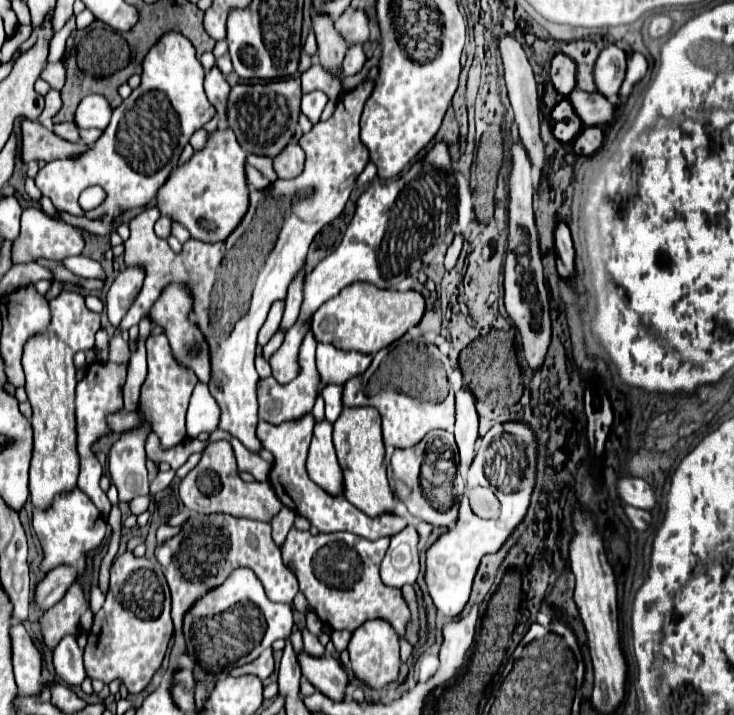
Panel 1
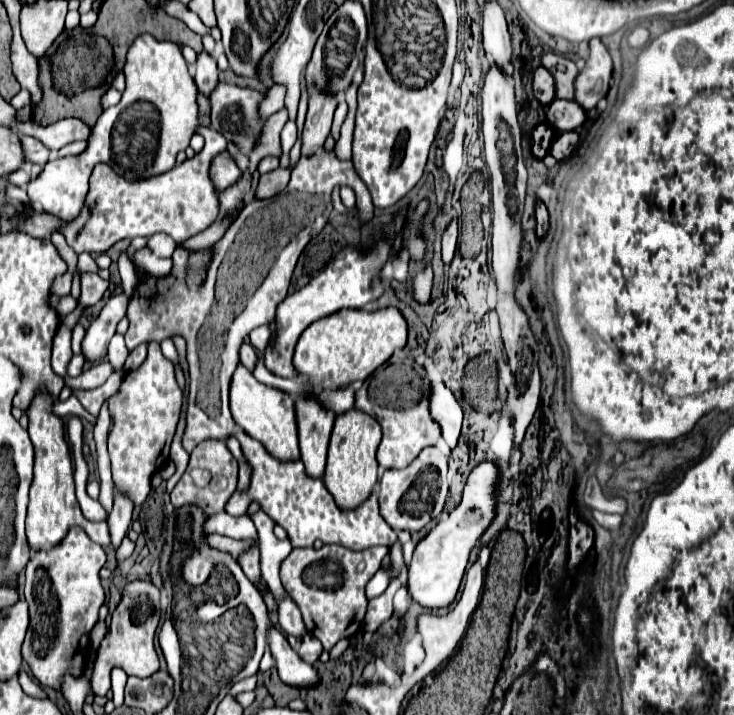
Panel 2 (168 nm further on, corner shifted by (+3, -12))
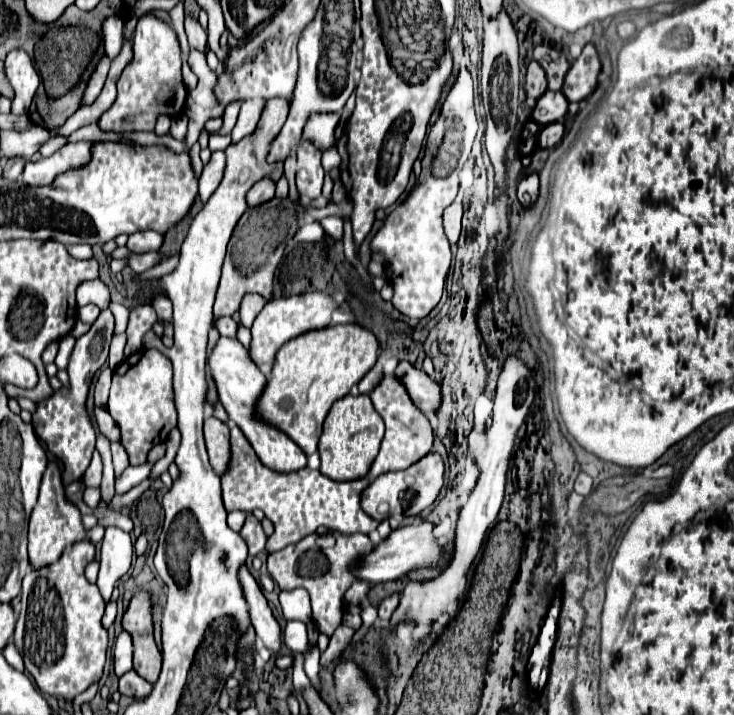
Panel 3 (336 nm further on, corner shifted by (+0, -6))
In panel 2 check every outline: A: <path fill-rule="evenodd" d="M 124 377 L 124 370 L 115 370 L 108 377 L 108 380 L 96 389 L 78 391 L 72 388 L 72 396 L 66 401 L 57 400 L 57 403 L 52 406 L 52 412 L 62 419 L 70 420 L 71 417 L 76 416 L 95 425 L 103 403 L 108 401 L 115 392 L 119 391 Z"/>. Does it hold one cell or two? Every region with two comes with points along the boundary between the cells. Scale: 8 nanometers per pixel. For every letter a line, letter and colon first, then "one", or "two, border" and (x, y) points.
A: two, border (72, 395), (83, 406), (95, 418)

